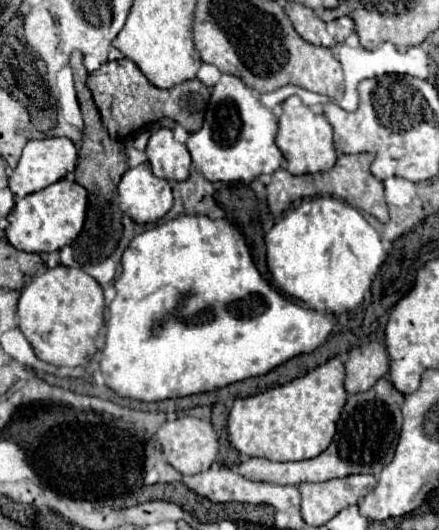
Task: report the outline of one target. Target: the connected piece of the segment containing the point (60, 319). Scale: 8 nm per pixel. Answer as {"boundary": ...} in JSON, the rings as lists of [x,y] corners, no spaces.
{"boundary":[[[56,265],[34,277],[18,301],[18,327],[34,347],[38,359],[54,367],[86,367],[94,357],[96,339],[104,327],[104,295],[84,269]]]}

